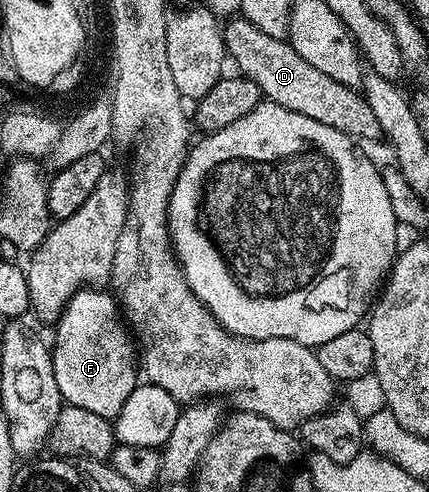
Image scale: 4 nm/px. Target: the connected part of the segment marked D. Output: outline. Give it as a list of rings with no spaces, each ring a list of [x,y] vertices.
[[[237,16],[224,25],[223,42],[226,44],[228,57],[232,63],[237,64],[236,69],[240,75],[255,82],[268,101],[337,128],[352,139],[380,139],[380,121],[369,106],[367,98],[358,89],[340,84],[337,80],[330,79],[325,72],[318,71],[313,64],[306,63],[293,49],[290,41],[268,36],[249,23],[247,18]]]

